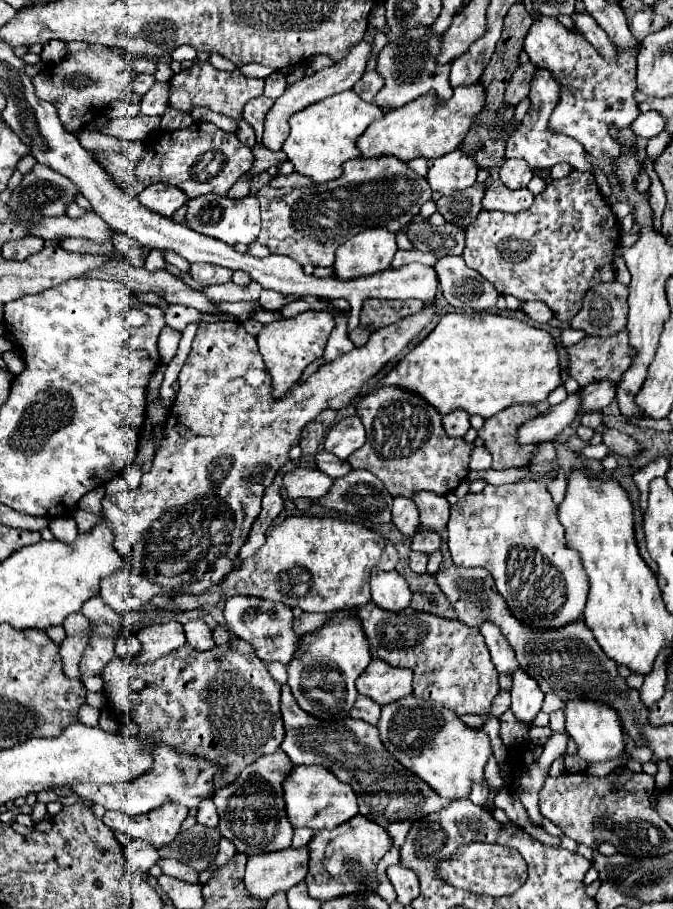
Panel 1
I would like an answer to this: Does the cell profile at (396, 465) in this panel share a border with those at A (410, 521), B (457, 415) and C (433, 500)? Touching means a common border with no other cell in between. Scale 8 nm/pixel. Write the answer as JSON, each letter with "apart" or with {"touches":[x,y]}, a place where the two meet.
{"A":{"touches":[403,495]},"B":{"touches":[446,432]},"C":{"touches":[429,492]}}

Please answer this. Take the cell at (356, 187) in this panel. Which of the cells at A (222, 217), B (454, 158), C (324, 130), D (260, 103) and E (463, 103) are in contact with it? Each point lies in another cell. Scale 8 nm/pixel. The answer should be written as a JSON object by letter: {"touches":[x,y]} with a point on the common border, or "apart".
{"A":{"touches":[259,216]},"B":{"touches":[428,184]},"C":{"touches":[331,179]},"D":"apart","E":{"touches":[385,156]}}

